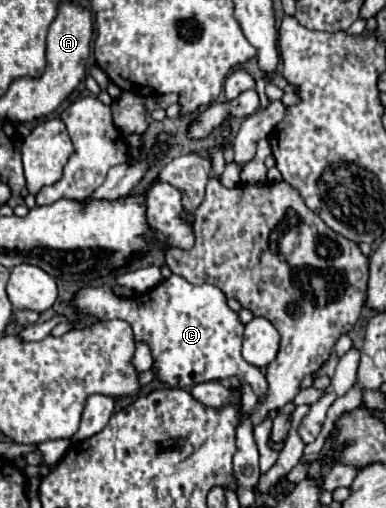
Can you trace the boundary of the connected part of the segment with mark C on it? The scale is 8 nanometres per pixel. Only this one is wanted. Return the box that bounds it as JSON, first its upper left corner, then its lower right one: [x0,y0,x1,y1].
[72,275,268,401]

